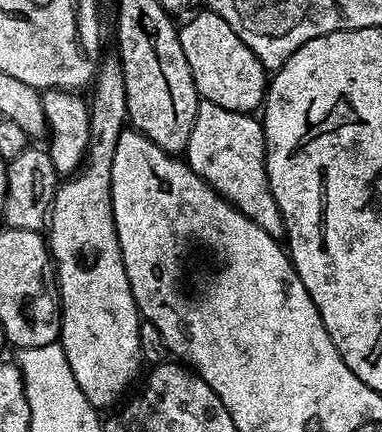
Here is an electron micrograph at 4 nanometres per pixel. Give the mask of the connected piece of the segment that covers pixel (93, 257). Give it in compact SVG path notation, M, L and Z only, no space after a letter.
M110 54L102 59L93 78L92 92L93 100L89 104L89 141L84 167L58 183L53 206L49 209L47 243L49 255L53 257L55 265L55 291L61 305L61 349L63 354L67 354L67 366L71 366L71 374L75 374L75 382L79 382L79 390L83 390L87 402L91 402L98 410L105 410L116 405L134 387L143 368L139 346L139 330L143 317L137 311L137 303L127 282L127 270L123 266L123 254L119 250L119 238L113 221L113 203L109 193L119 134L126 131L129 119L120 56Z

